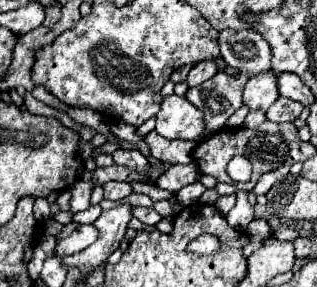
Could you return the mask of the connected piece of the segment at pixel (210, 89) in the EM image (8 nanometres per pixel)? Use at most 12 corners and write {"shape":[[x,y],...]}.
{"shape":[[216,72],[186,98],[208,132],[242,106],[248,78]]}

